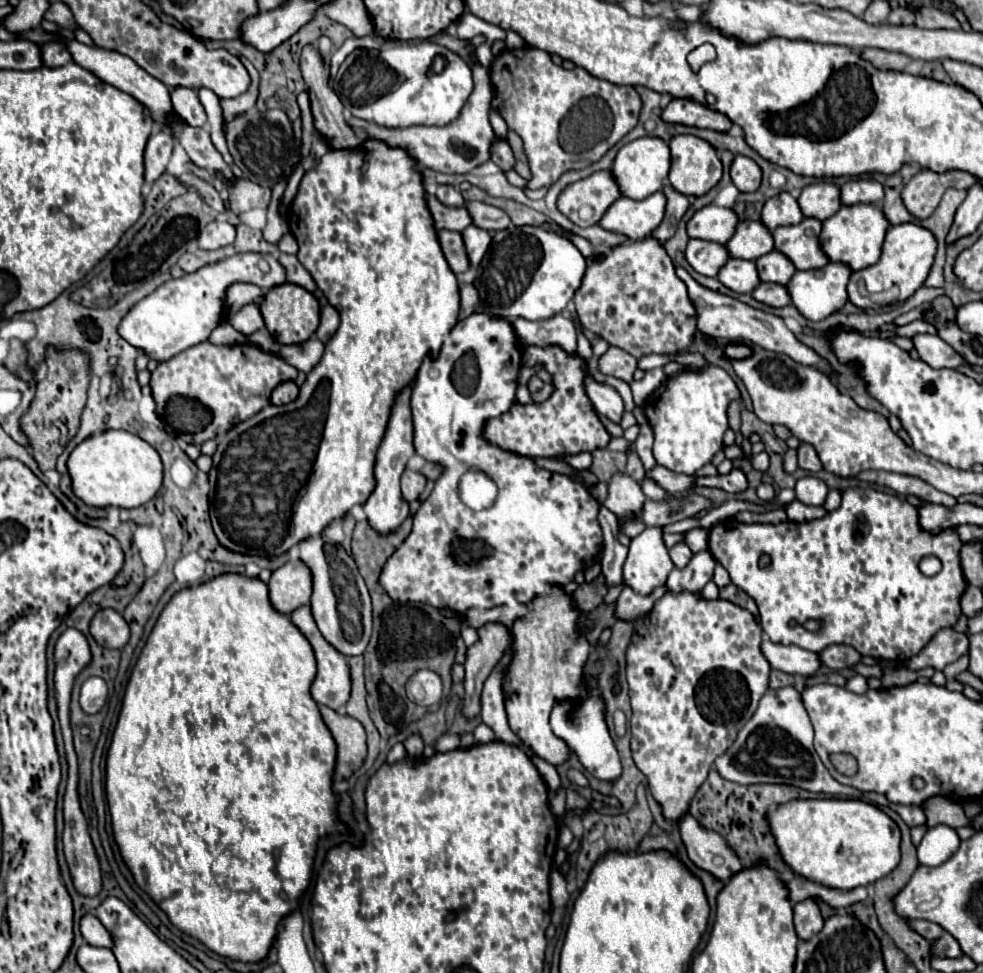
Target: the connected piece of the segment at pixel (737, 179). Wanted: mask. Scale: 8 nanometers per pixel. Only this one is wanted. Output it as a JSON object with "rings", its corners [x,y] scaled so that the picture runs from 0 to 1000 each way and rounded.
{"rings":[[[750,159],[744,168],[744,186],[754,198],[768,196],[774,188],[774,174],[766,163]]]}

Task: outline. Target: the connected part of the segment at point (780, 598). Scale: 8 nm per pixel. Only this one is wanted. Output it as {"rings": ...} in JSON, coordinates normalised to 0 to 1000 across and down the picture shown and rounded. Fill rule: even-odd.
{"rings":[[[864,501],[858,505],[856,521],[837,533],[821,538],[799,535],[792,540],[762,540],[742,531],[725,540],[721,546],[721,568],[740,585],[746,601],[768,616],[774,644],[786,661],[811,663],[829,671],[847,661],[858,661],[870,665],[876,673],[900,679],[915,677],[915,681],[933,673],[955,646],[967,644],[976,636],[976,616],[982,607],[976,562],[974,546],[959,546],[959,550],[943,554],[943,550],[931,542],[931,521],[919,511],[876,501]],[[774,570],[784,575],[780,583],[772,583]],[[941,570],[951,570],[959,579],[959,585],[949,593],[941,593],[933,583],[935,575]],[[805,636],[813,642],[805,644]],[[821,636],[833,638],[835,644],[831,649],[819,649],[815,642]]]}

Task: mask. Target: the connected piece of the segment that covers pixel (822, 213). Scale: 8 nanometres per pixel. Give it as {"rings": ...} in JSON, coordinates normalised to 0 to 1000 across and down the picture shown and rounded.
{"rings":[[[847,188],[821,190],[821,192],[817,192],[815,200],[811,202],[811,209],[819,223],[839,227],[856,215],[854,192],[849,192]]]}

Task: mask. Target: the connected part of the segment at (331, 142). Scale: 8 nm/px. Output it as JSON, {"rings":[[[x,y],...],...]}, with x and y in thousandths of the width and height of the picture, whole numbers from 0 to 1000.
{"rings":[[[312,46],[306,54],[306,73],[308,73],[308,81],[310,81],[310,89],[316,98],[316,114],[320,120],[320,133],[327,141],[333,143],[333,149],[337,153],[367,153],[371,147],[371,141],[363,139],[361,135],[357,135],[357,131],[351,126],[349,122],[349,108],[345,104],[345,100],[339,96],[339,91],[335,89],[335,75],[329,67],[329,61],[325,57],[325,52],[316,46]]]}

